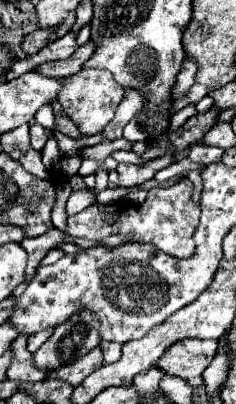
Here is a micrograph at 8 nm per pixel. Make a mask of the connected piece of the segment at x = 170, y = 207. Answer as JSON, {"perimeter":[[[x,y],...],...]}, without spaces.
{"perimeter":[[[184,177],[174,187],[150,189],[146,201],[140,205],[128,207],[128,201],[118,201],[112,205],[94,203],[82,213],[68,217],[66,233],[84,239],[104,239],[108,235],[122,233],[134,237],[134,241],[150,243],[172,257],[190,257],[194,251],[192,233],[198,225],[198,217],[200,217],[200,207],[192,197],[192,181]]]}

